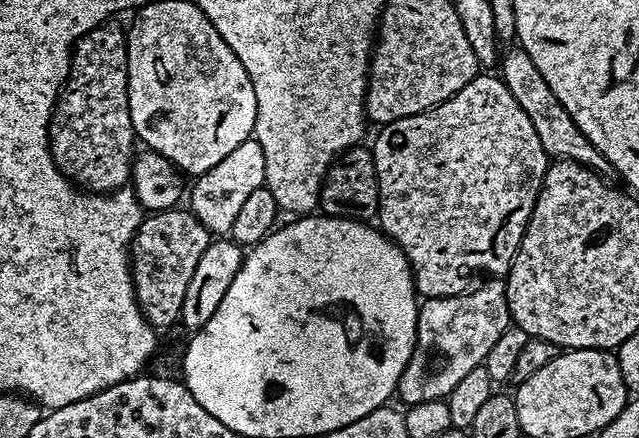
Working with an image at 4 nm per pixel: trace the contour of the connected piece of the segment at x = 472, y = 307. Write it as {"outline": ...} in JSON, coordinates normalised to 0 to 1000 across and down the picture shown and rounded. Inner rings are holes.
{"outline":[[[781,632],[761,642],[764,646],[732,660],[723,674],[660,685],[653,724],[649,795],[640,815],[640,833],[634,833],[634,852],[628,852],[621,895],[623,909],[632,911],[632,922],[698,911],[739,842],[761,822],[778,769],[790,760],[800,737],[793,648]]]}

